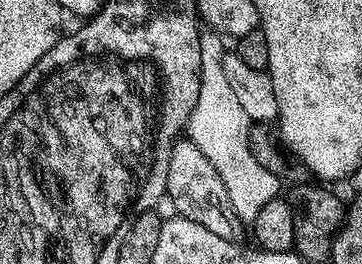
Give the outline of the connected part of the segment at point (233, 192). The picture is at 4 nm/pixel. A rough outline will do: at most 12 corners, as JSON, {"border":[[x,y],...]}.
{"border":[[201,29],[187,137],[214,164],[237,219],[281,193],[248,147],[225,39]]}

